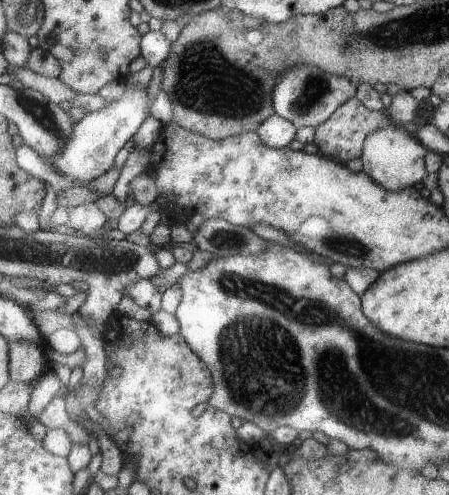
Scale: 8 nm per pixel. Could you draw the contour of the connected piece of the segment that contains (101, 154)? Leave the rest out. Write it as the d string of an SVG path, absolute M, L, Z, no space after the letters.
M125 90L120 98L108 104L106 108L89 112L82 120L77 122L73 128L73 134L66 139L67 146L59 151L55 160L56 170L66 176L70 184L80 184L80 182L95 181L113 169L114 160L118 152L134 138L134 134L142 128L146 118L150 115L148 108L148 98L145 93L128 94Z

